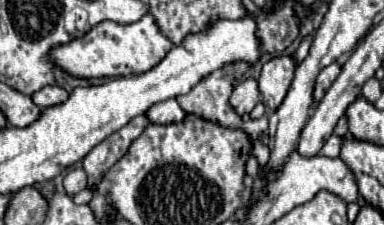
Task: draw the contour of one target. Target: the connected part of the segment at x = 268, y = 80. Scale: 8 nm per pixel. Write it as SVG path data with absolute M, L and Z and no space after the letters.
M275 56L263 66L259 76L259 92L261 92L261 104L265 104L269 112L275 112L281 106L291 86L293 70L295 62L291 56Z

